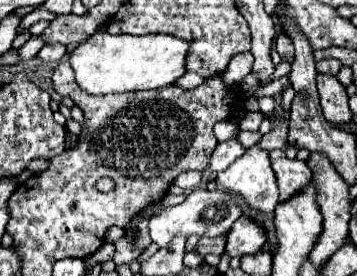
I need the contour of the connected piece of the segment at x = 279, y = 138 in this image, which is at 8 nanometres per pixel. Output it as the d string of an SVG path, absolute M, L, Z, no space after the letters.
M281 119L273 125L273 129L263 135L263 139L257 143L259 147L265 147L267 151L273 149L285 149L287 147L287 129L289 129L289 119Z

